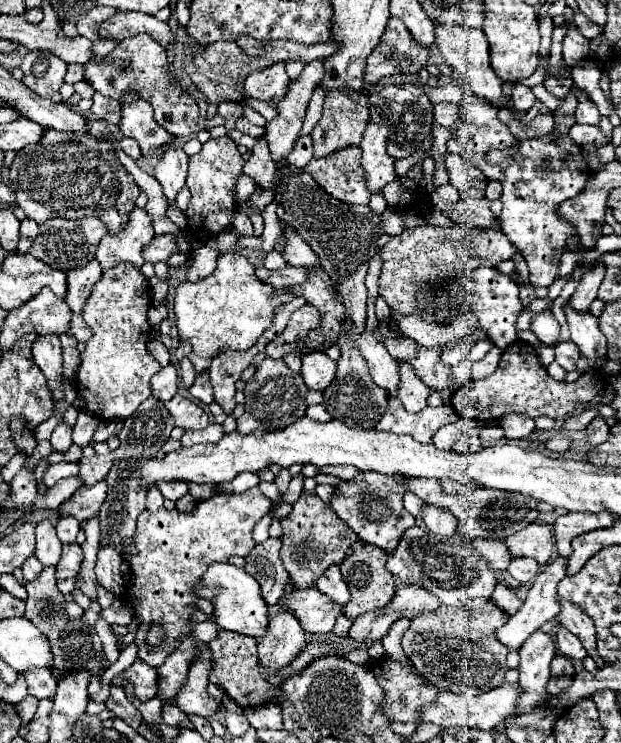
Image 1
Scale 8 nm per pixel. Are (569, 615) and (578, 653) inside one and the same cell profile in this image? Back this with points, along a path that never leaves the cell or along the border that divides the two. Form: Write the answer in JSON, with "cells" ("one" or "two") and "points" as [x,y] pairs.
{"cells":"two","points":[[559,625],[564,626],[574,636],[578,637],[582,646],[586,649],[587,655]]}

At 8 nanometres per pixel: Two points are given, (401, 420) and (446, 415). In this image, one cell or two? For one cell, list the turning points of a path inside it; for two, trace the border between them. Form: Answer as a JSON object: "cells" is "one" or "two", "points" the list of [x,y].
{"cells":"one","points":[[424,418]]}

